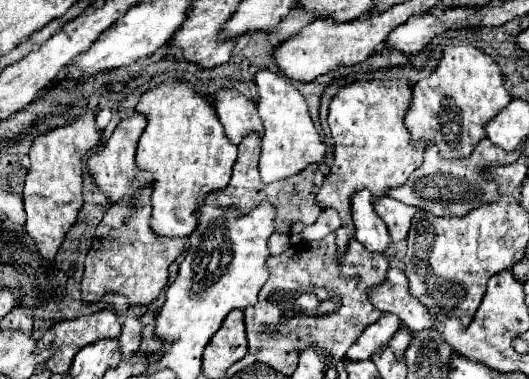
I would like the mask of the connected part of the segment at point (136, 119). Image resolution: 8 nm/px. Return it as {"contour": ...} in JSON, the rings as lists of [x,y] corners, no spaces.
{"contour":[[[135,113],[129,119],[123,119],[115,127],[115,131],[107,139],[107,143],[101,149],[93,151],[93,155],[89,157],[87,169],[89,169],[89,173],[91,173],[91,177],[93,177],[95,185],[97,185],[97,189],[101,193],[105,193],[105,197],[107,197],[107,201],[111,205],[113,203],[119,203],[119,201],[131,205],[131,199],[133,199],[135,191],[141,189],[143,185],[149,185],[151,183],[151,173],[139,173],[139,169],[135,169],[135,145],[139,141],[145,125],[147,125],[147,121],[139,113]]]}

